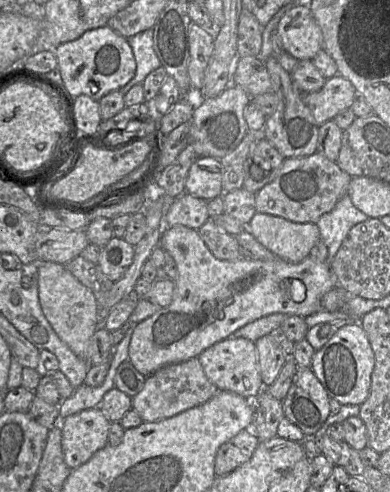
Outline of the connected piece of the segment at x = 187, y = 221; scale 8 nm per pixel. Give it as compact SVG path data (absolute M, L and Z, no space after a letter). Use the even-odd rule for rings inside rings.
M185 192L172 201L165 214L164 228L182 225L199 229L209 218L207 201Z

